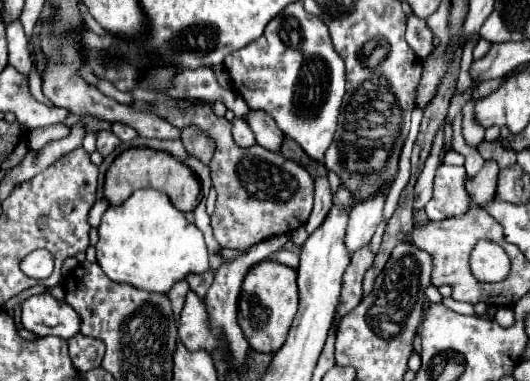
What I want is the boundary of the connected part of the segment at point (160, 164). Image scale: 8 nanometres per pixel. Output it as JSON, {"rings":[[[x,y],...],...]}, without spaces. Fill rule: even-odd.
{"rings":[[[131,148],[131,150],[121,152],[105,174],[105,184],[103,184],[105,200],[111,206],[115,204],[119,206],[135,190],[143,190],[143,188],[155,188],[155,190],[165,192],[169,200],[173,200],[173,206],[177,206],[177,210],[181,212],[193,212],[201,200],[201,186],[199,186],[197,176],[187,166],[177,162],[171,154],[155,152],[149,148]]]}

